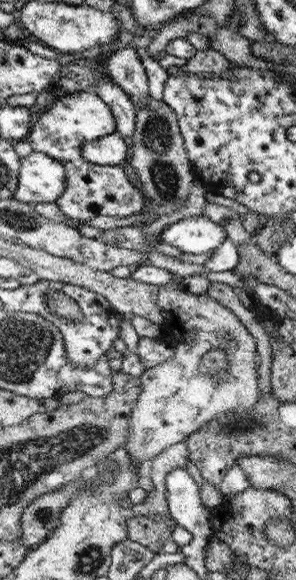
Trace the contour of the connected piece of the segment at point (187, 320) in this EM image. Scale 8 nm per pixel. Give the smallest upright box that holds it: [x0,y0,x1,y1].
[123,285,260,469]

